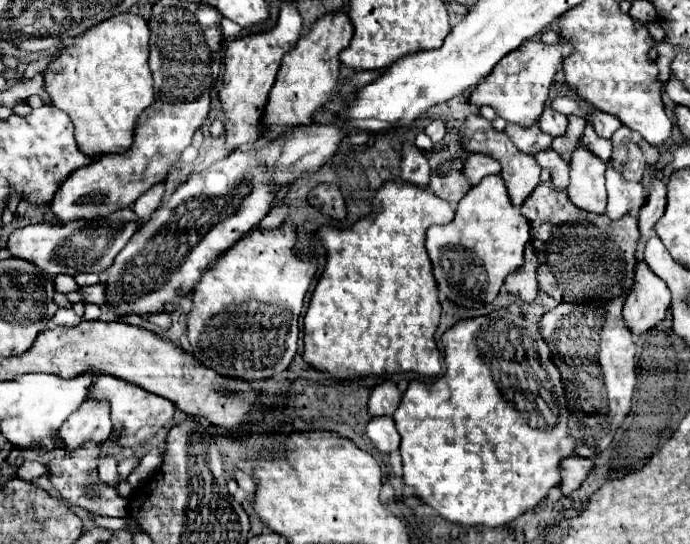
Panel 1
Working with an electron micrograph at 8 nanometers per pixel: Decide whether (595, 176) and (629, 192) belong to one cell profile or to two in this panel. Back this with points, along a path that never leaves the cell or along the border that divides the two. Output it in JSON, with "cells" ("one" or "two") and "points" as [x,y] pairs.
{"cells":"two","points":[[605,214],[608,201],[608,195],[606,192],[606,170],[608,164]]}

